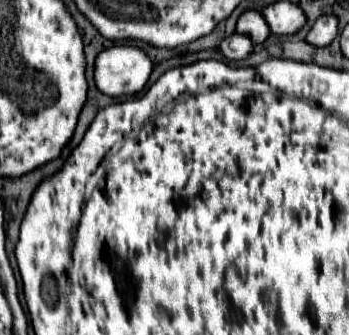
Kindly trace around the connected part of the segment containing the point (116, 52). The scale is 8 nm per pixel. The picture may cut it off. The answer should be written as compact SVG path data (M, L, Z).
M115 45L95 59L93 79L97 89L109 97L133 96L145 87L151 67L149 57L141 49Z

